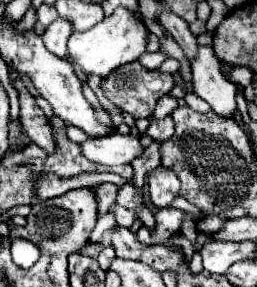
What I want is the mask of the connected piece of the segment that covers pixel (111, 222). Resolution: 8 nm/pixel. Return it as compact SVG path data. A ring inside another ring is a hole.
M111 213L101 215L101 217L97 219L97 223L90 234L90 240L93 241L93 243L99 241L99 237L101 237L104 232L109 231L111 227L115 227L115 217L113 217Z

